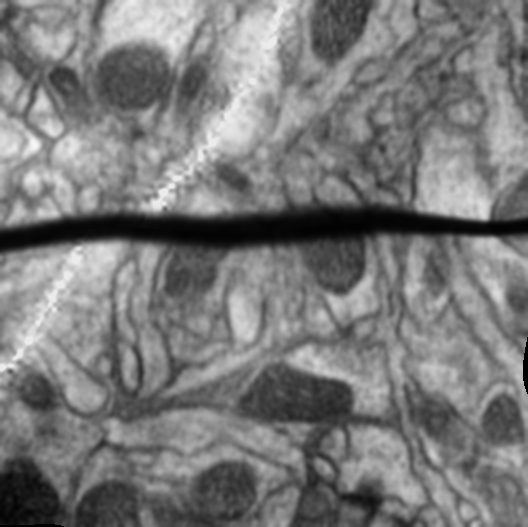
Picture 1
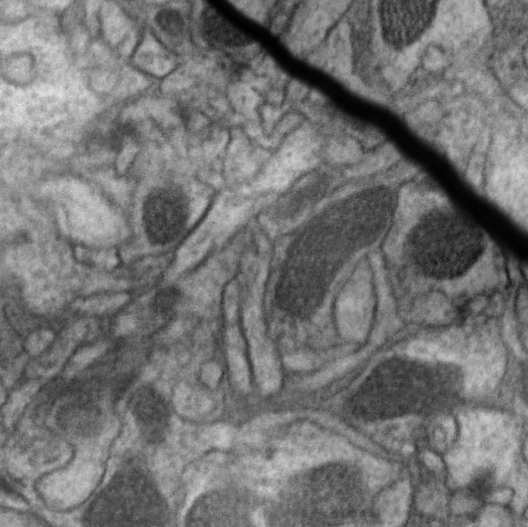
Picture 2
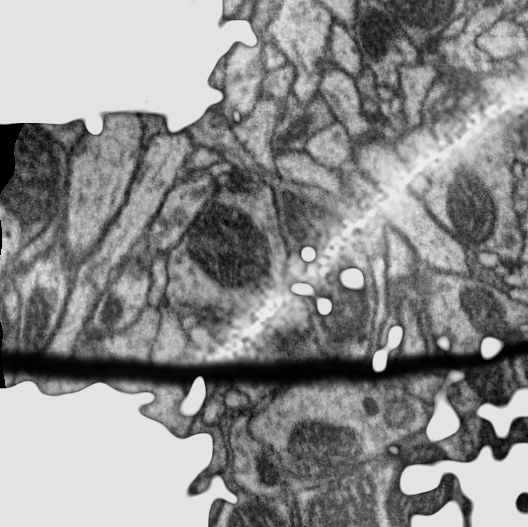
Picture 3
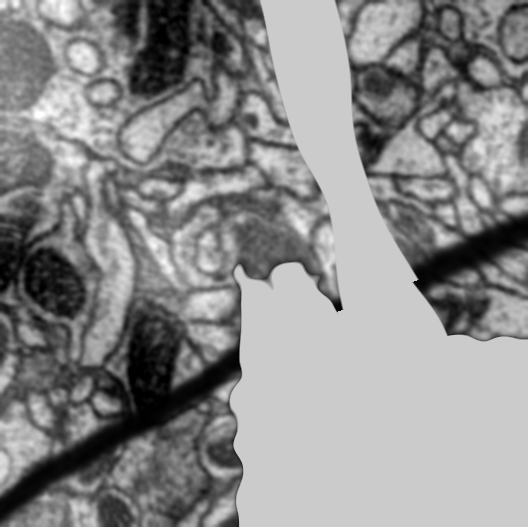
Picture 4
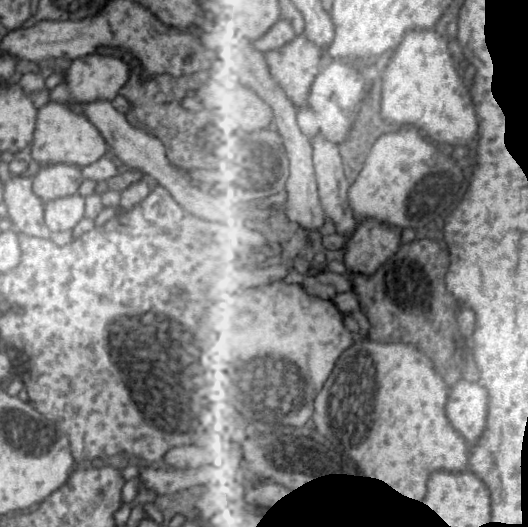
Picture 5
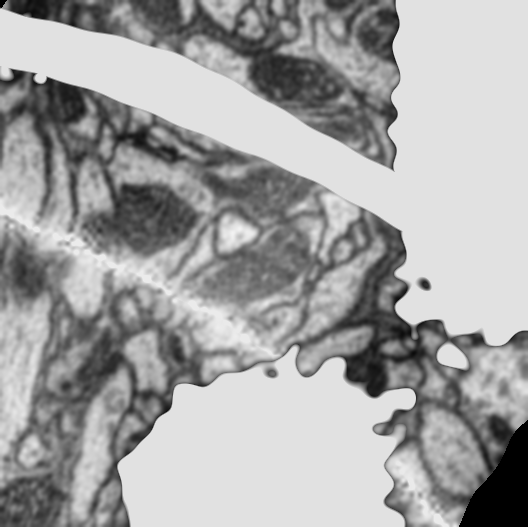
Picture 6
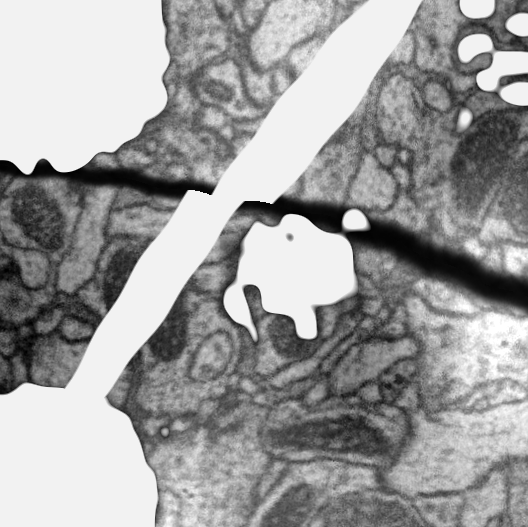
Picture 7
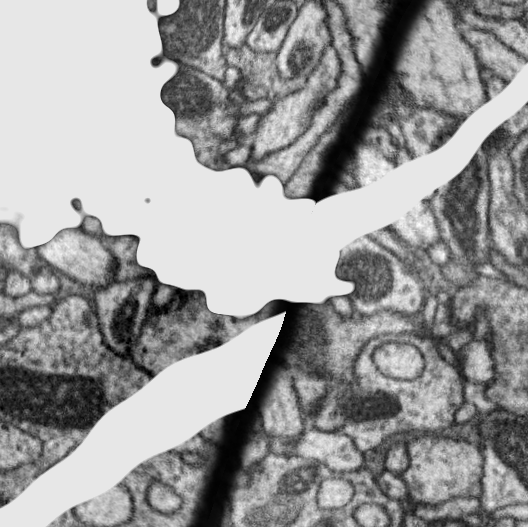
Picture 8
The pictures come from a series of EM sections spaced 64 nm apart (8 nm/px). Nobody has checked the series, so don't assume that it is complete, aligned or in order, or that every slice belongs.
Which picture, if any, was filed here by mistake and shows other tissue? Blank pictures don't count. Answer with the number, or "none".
5

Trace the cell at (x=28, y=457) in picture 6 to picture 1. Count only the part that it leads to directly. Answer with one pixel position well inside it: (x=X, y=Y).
(x=374, y=72)

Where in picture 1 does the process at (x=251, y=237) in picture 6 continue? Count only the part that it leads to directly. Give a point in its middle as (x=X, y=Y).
(x=245, y=308)

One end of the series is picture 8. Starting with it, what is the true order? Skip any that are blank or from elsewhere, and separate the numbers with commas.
8, 7, 4, 1, 2, 3, 6

